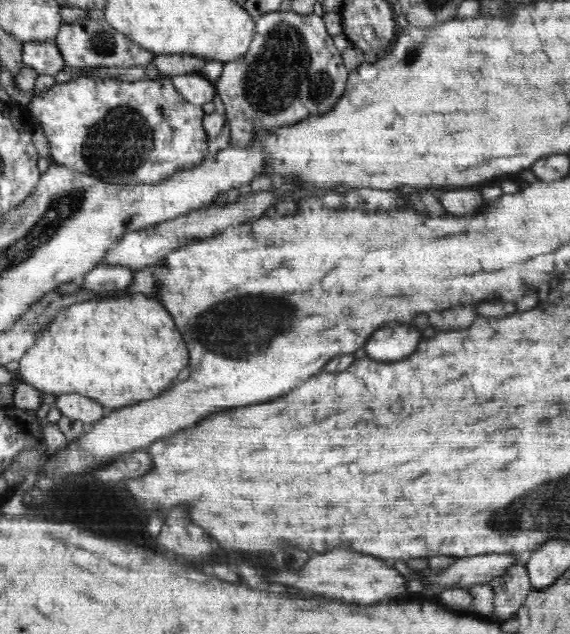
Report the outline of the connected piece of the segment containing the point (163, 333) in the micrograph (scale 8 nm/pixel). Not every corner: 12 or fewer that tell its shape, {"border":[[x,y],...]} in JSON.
{"border":[[143,293],[71,305],[18,361],[43,394],[109,410],[189,365]]}

